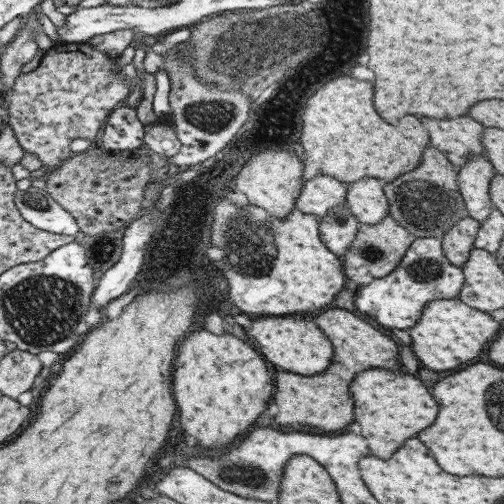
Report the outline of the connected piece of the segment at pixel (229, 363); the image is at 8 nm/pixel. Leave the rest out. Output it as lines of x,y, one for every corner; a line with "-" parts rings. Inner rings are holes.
196,330
190,332
180,344
178,354
174,360
174,398
180,410
180,426
182,432
188,434
194,443
200,444
206,450
222,452
224,444
234,444
234,439
239,440
256,424
256,419
270,404
274,384
268,374
266,362
260,358
256,350
252,350
246,342
232,334
216,336
208,330

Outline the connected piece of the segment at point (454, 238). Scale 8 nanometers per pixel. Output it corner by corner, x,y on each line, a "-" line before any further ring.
470,215
458,219
440,238
443,253
446,259
463,269
470,258
470,251
474,246
474,239
478,234
481,222
474,220

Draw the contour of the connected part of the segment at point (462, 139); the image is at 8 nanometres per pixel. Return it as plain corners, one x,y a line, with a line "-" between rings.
468,116
450,120
422,118
422,124
430,132
432,147
443,152
457,168
461,168
470,157
485,154
481,143
485,126

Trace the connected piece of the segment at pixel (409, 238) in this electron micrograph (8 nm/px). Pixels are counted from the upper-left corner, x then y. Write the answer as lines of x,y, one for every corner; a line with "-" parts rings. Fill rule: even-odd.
390,213
373,225
359,223
353,245
341,258
349,284
359,288
368,286
374,279
385,277
396,270
414,239
415,236
405,226
398,224

